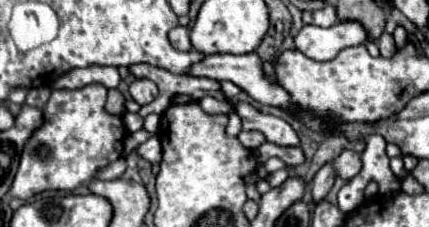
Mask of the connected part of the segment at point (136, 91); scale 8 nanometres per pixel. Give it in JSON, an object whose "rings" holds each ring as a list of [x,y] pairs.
{"rings":[[[135,79],[129,85],[129,93],[131,93],[135,103],[147,105],[147,103],[151,103],[157,97],[159,91],[157,91],[157,85],[153,81],[149,81],[149,79]]]}

